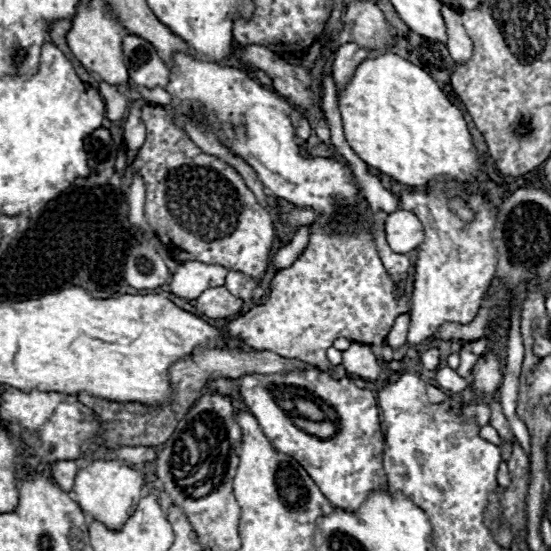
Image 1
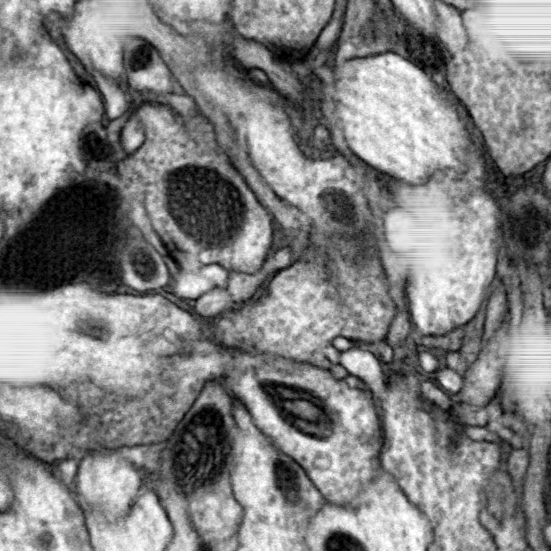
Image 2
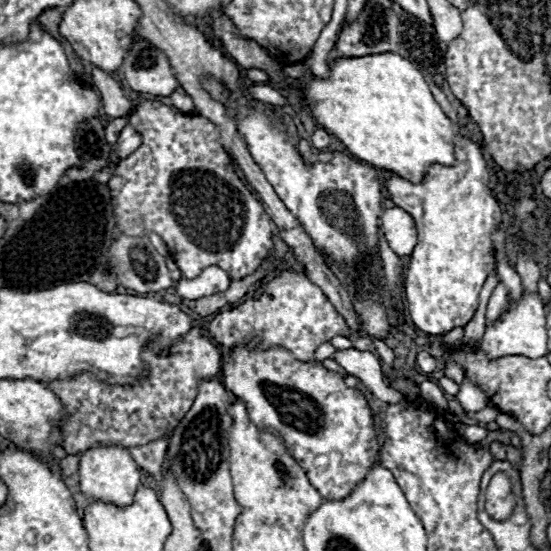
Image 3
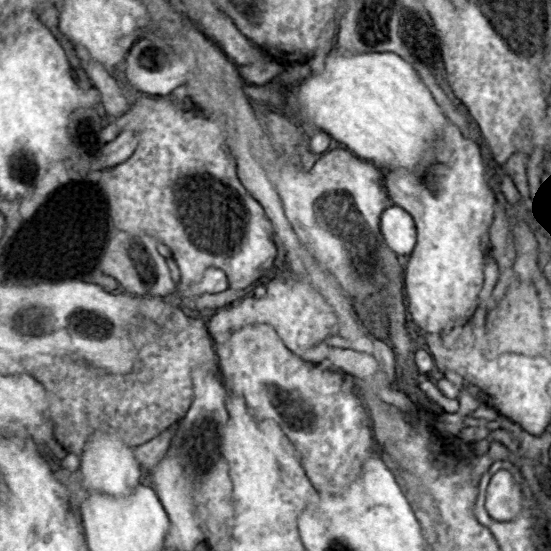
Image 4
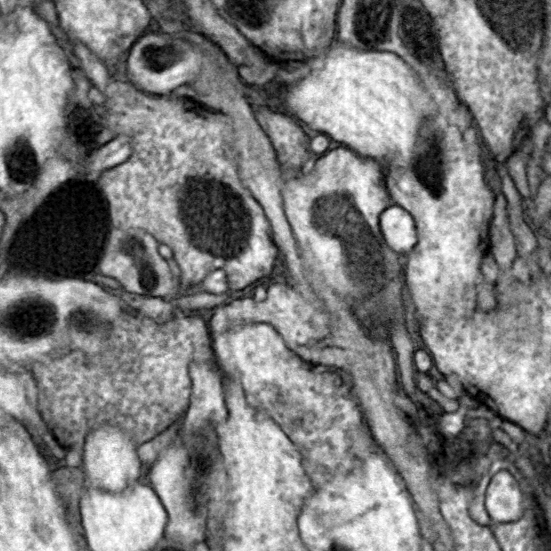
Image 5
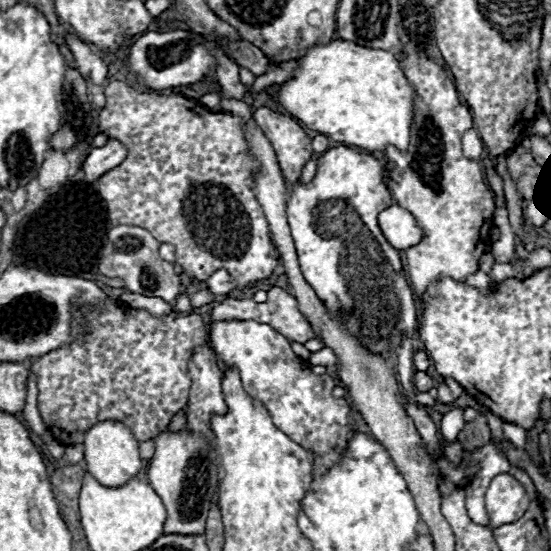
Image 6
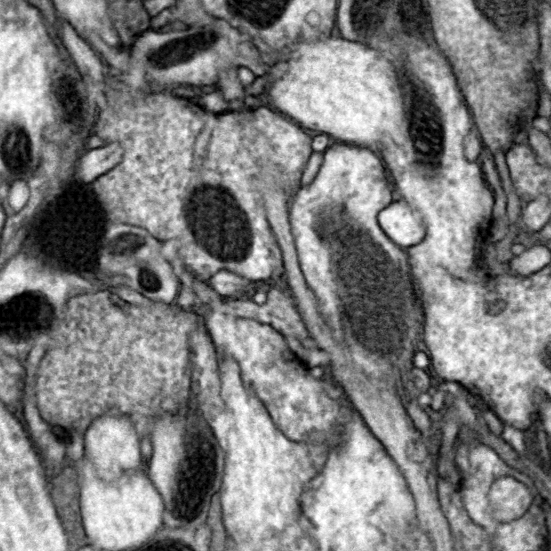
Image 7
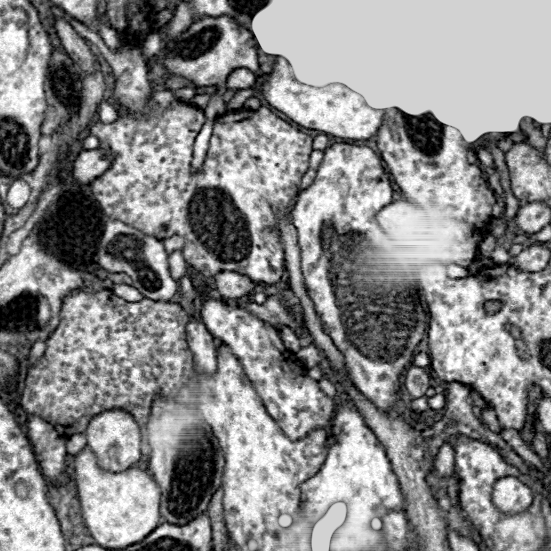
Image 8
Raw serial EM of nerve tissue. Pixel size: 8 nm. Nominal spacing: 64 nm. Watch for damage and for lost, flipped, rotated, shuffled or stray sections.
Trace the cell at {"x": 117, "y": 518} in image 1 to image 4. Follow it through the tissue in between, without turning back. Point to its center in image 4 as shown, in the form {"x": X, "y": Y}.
{"x": 109, "y": 468}

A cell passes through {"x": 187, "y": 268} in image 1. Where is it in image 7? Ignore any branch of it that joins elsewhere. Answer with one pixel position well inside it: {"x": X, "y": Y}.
{"x": 225, "y": 282}

